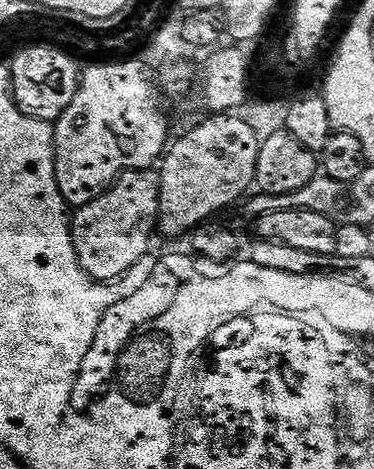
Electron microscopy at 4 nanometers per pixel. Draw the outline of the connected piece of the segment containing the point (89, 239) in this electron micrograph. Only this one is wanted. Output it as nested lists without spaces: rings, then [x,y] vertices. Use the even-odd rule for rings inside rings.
[[[126,171],[103,195],[99,195],[91,203],[80,206],[72,214],[72,229],[78,259],[88,276],[98,283],[113,283],[116,277],[121,277],[128,269],[135,268],[149,249],[153,228],[159,225],[162,213],[162,183],[158,174],[153,171]]]

